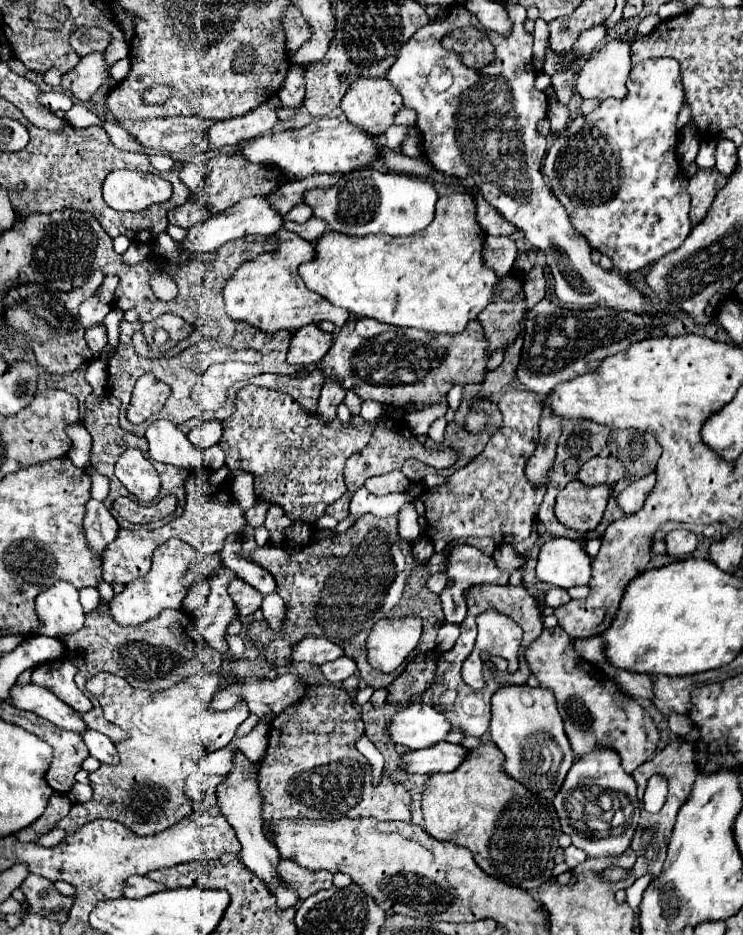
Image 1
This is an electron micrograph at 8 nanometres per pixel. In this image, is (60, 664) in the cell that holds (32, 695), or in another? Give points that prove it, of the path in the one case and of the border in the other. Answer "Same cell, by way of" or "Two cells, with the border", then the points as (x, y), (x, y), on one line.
Two cells, with the border (31, 682), (41, 687), (47, 687), (61, 701), (64, 701), (69, 707), (72, 707), (80, 714)

